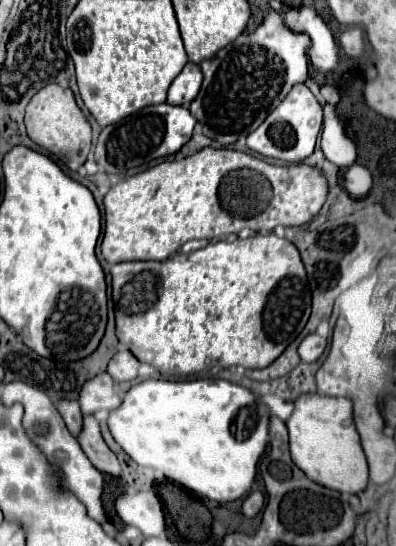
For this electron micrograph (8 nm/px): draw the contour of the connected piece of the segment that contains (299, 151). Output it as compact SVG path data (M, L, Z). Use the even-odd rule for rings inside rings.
M297 84L289 96L275 108L265 122L247 136L247 146L267 158L277 158L283 162L303 162L315 150L317 136L323 126L323 106L313 96L305 84Z

